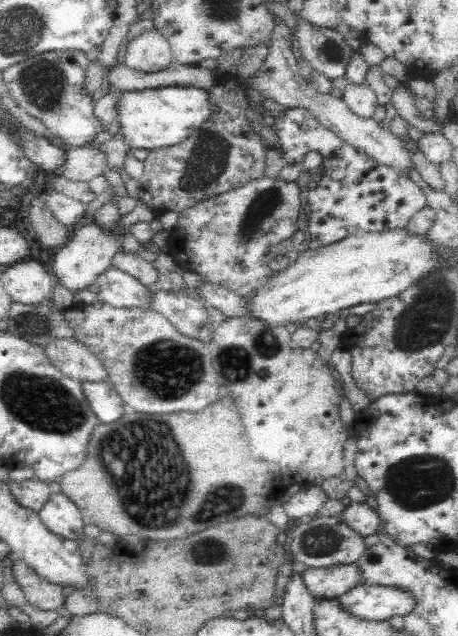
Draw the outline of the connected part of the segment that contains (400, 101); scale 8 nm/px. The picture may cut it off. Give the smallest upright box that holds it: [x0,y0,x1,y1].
[390,83,442,133]

